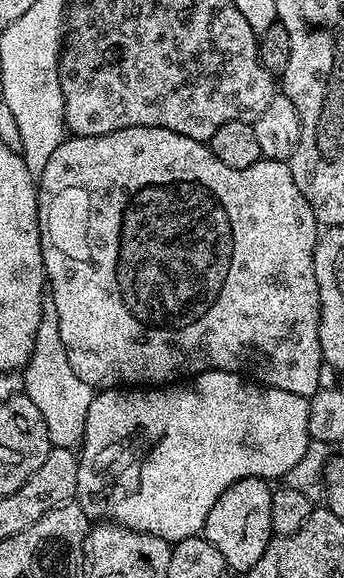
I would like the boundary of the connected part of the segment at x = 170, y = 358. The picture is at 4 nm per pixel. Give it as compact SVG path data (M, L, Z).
M126 127L106 135L97 137L69 136L50 155L50 161L38 176L38 192L36 194L36 218L40 224L40 246L44 260L44 276L50 298L54 301L58 311L58 331L61 332L62 345L65 347L65 359L70 361L74 375L82 379L97 390L115 389L117 387L164 387L169 383L179 382L181 379L195 378L197 373L208 373L212 369L221 369L227 373L247 375L251 380L267 385L269 389L290 391L299 397L311 399L322 388L320 381L320 365L324 356L320 350L320 288L318 279L314 275L314 251L318 236L318 222L310 203L306 203L306 195L298 191L298 183L294 183L291 164L282 161L269 161L261 159L245 169L226 167L212 154L211 148L203 141L195 141L186 135L178 135L174 131L166 131L162 127Z

